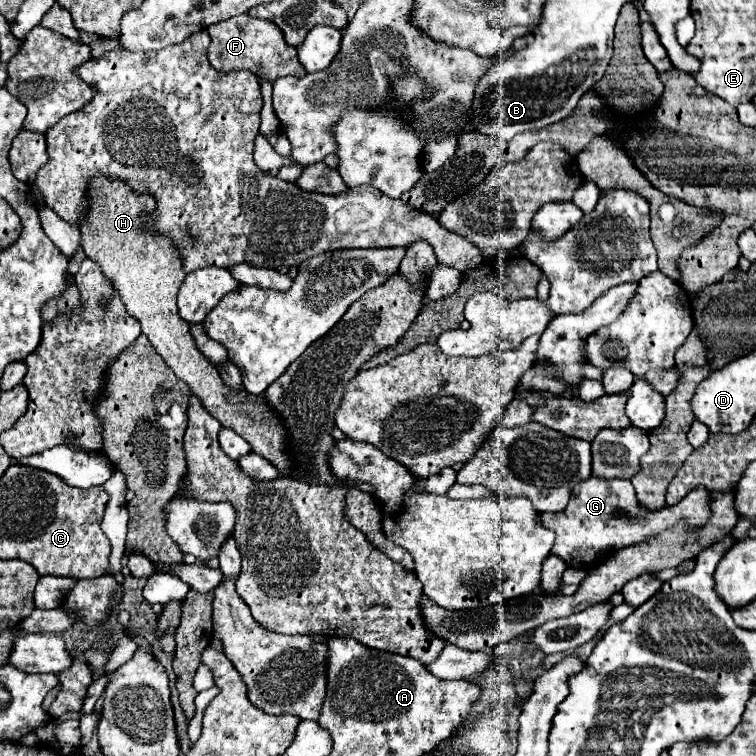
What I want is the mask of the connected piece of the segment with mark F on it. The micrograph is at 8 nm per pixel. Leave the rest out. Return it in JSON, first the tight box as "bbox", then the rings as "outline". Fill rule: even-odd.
{"bbox":[206,15,306,81],"outline":[[[236,15],[228,21],[216,23],[206,29],[212,43],[208,47],[208,61],[218,71],[232,71],[232,69],[248,69],[256,77],[266,81],[276,81],[278,77],[294,75],[304,77],[306,69],[298,61],[298,53],[294,47],[284,43],[282,31],[268,19],[258,19],[250,15]]]}

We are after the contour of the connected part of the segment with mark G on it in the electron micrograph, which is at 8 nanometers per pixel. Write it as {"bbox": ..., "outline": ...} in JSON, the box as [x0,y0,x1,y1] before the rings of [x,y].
{"bbox":[540,475,710,571],"outline":[[[592,475],[590,479],[576,483],[564,511],[542,513],[540,517],[542,523],[556,533],[552,553],[562,557],[566,565],[584,567],[588,571],[596,563],[602,563],[604,557],[620,551],[622,545],[636,545],[652,535],[660,535],[660,531],[666,531],[666,527],[680,519],[688,521],[692,527],[704,523],[704,519],[708,519],[708,499],[710,491],[706,487],[696,487],[678,505],[648,513],[638,505],[634,487],[628,479],[598,479]]]}

